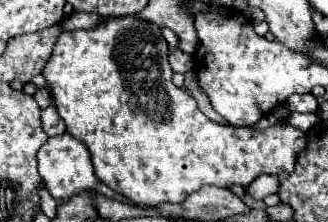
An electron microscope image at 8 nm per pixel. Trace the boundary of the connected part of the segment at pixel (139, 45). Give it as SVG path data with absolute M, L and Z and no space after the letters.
M137 16L107 18L89 30L63 32L53 46L43 76L55 108L59 106L57 112L67 132L87 146L97 178L137 204L157 206L163 202L183 202L205 184L215 184L219 188L239 184L247 188L261 174L291 174L295 172L297 156L307 148L307 134L287 122L261 130L209 120L197 108L193 96L171 82L169 46L161 38L161 28Z

